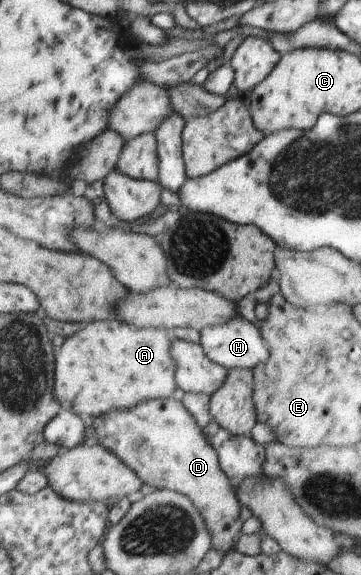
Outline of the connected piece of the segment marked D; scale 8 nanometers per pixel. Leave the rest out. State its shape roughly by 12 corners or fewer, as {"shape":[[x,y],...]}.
{"shape":[[180,402],[89,424],[147,486],[191,500],[223,554],[242,528],[219,456]]}

